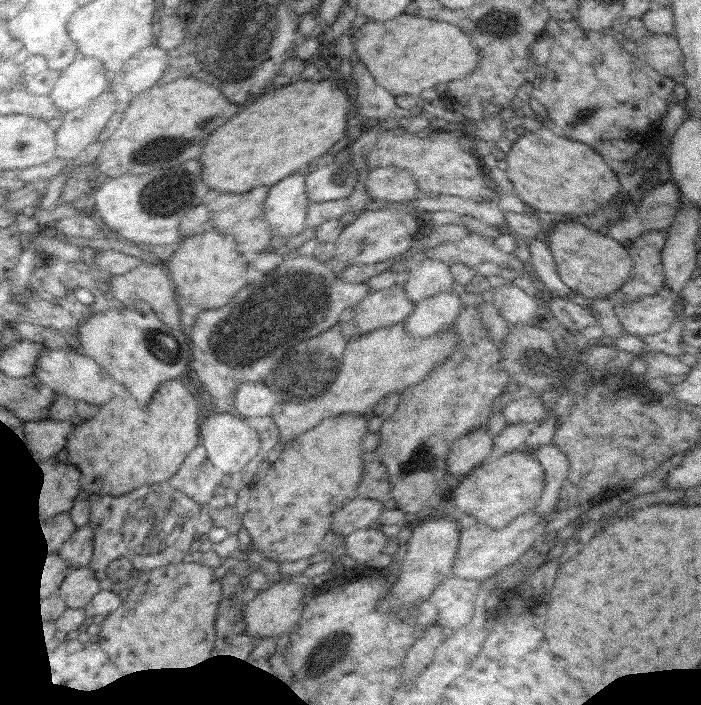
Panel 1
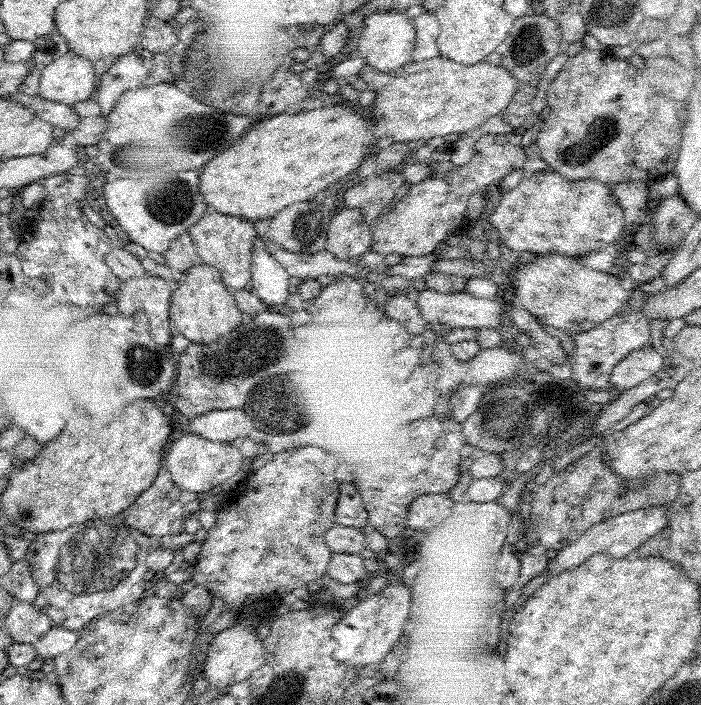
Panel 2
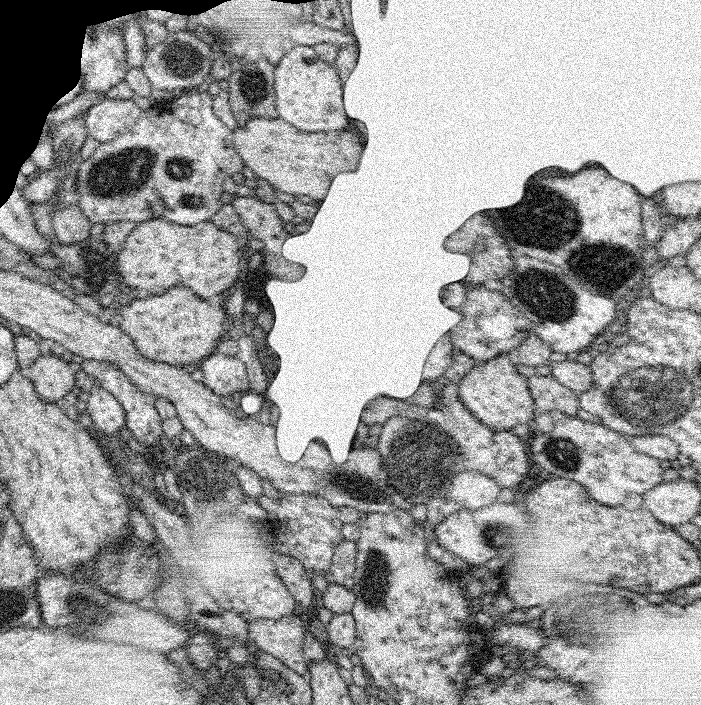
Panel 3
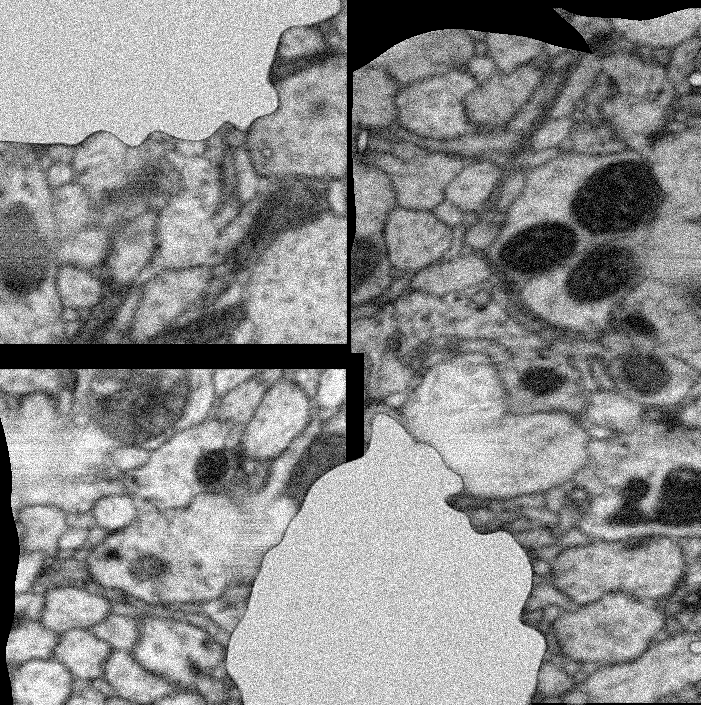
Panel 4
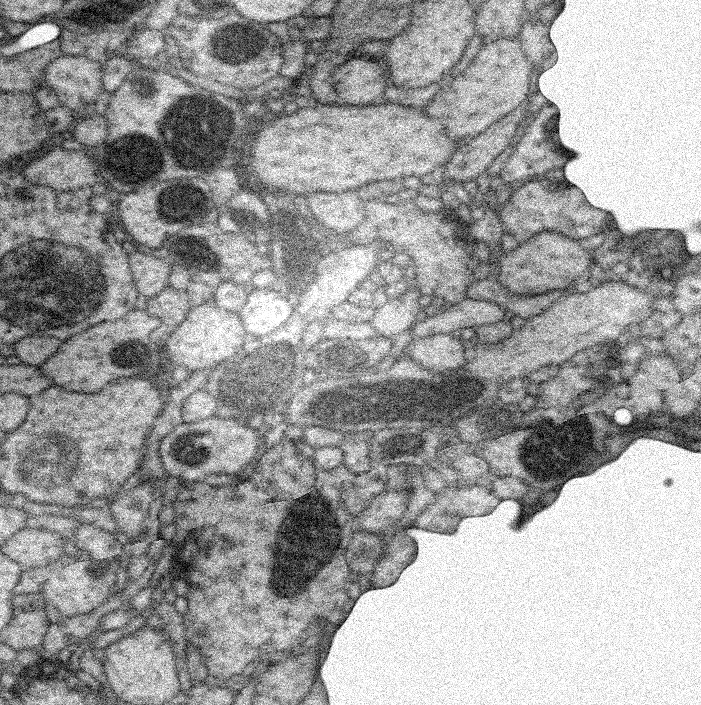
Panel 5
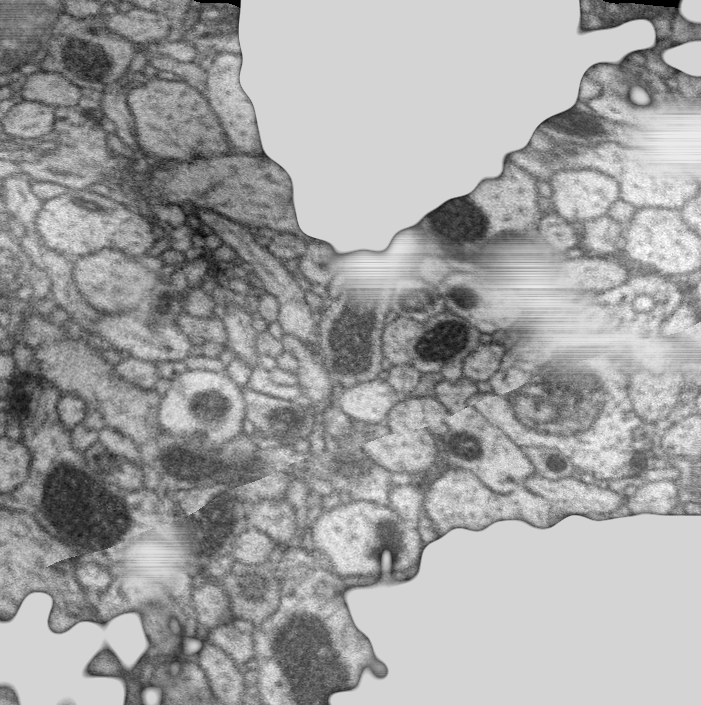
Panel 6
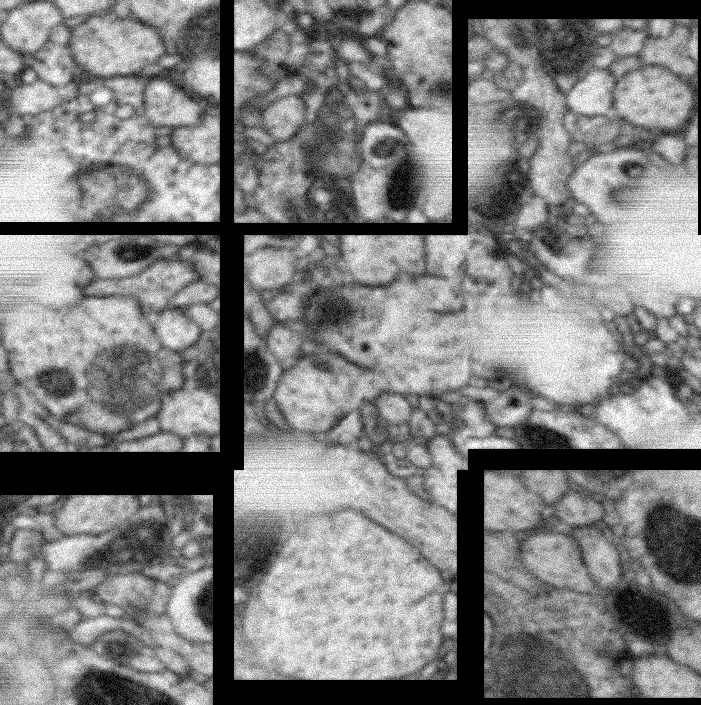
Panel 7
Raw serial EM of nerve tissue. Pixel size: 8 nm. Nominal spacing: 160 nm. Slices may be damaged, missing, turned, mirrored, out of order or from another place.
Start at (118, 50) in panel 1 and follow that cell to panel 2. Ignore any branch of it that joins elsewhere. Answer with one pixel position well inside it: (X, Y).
(104, 24)

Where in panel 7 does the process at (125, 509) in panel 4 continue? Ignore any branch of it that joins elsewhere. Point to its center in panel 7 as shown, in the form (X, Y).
(174, 332)

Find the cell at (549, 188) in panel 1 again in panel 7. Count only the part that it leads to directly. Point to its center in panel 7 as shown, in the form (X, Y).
(312, 396)

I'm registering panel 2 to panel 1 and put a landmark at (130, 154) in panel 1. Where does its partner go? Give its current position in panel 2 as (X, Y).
(120, 158)

